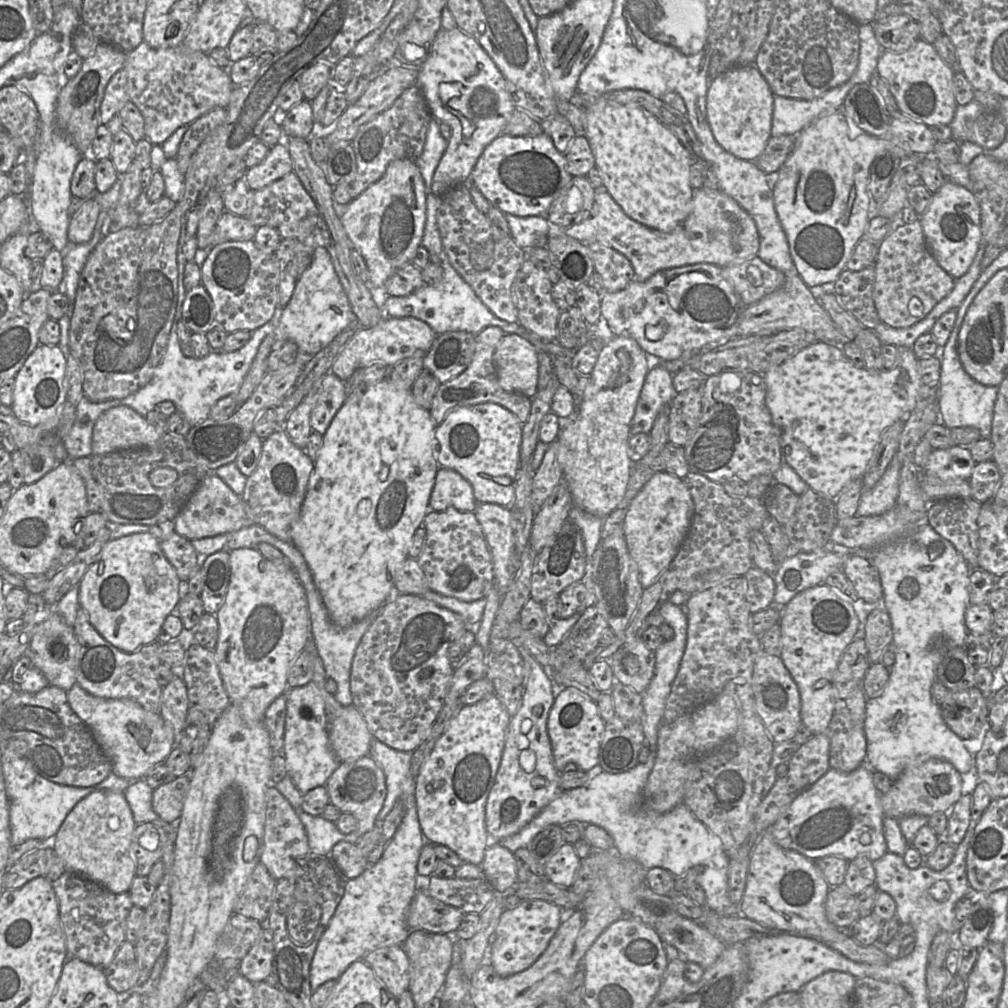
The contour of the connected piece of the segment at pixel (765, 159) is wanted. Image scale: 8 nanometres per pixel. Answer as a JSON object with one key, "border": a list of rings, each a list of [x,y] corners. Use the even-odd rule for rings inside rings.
{"border":[[[797,134],[769,139],[763,153],[753,162],[768,175],[776,175],[795,147]]]}

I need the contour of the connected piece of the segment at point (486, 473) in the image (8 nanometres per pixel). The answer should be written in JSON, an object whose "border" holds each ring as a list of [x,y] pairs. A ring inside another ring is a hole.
{"border":[[[496,403],[455,408],[436,426],[439,443],[435,458],[440,467],[458,472],[471,484],[477,504],[492,503],[509,509],[515,498],[522,426],[513,413]]]}

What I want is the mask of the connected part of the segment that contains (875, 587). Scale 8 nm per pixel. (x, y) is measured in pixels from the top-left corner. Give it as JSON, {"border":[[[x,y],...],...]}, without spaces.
{"border":[[[851,555],[842,571],[854,587],[858,597],[868,605],[882,605],[883,589],[877,569],[866,559]]]}

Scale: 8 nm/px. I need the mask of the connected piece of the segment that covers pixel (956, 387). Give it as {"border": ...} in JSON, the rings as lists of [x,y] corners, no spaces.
{"border":[[[954,324],[947,343],[939,353],[941,361],[940,382],[938,385],[939,420],[949,429],[975,427],[979,430],[981,438],[989,438],[998,386],[982,385],[965,371],[958,354],[960,326]]]}

